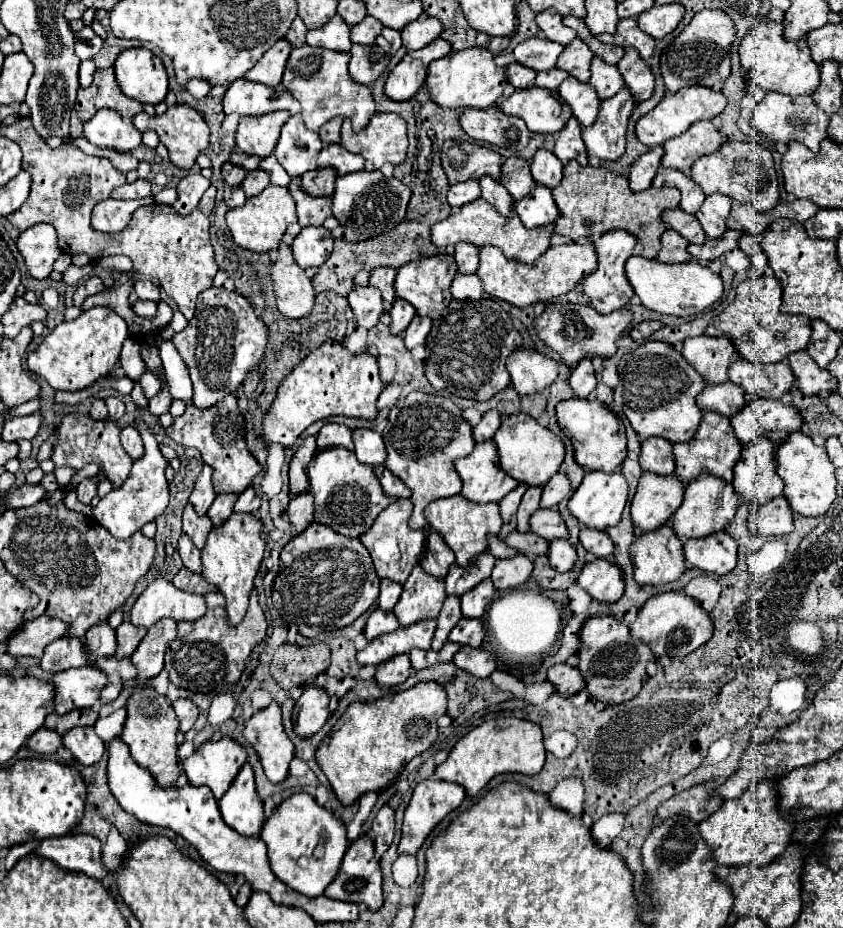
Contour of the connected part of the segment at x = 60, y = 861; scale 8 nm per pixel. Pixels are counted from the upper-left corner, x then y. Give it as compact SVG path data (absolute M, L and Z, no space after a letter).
M64 835L64 837L50 837L42 839L40 845L34 849L34 855L54 861L58 867L66 871L80 871L94 879L102 879L102 843L92 835Z

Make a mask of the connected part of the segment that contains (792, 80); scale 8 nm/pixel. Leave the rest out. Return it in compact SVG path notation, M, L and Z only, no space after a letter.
M772 13L764 23L750 29L740 43L740 63L742 75L750 85L760 87L762 91L778 91L784 95L812 95L820 83L818 63L810 59L810 49L806 41L790 43L782 39L782 19L784 13Z

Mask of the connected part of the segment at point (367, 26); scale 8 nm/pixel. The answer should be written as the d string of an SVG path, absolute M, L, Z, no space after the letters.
M366 17L362 23L352 27L352 43L358 45L372 45L376 41L376 37L382 31L382 23L378 23L378 19L374 17Z

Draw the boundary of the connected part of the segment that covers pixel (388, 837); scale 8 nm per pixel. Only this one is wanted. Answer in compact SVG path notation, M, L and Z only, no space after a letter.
M384 805L372 823L372 841L376 847L376 857L380 857L394 839L394 811Z

